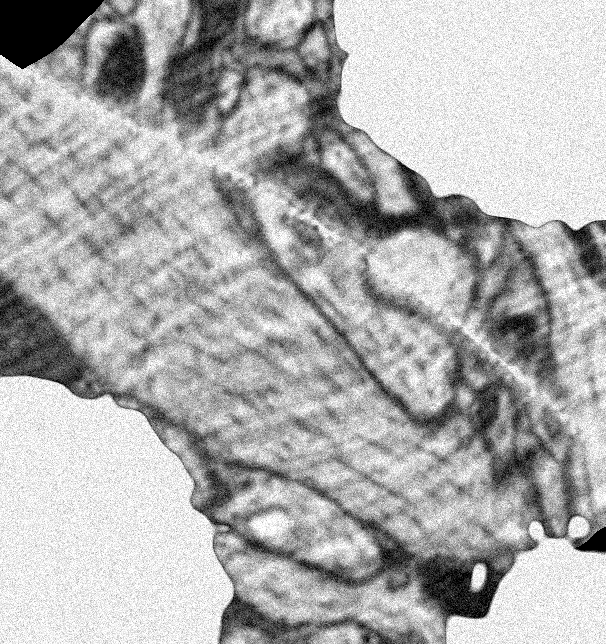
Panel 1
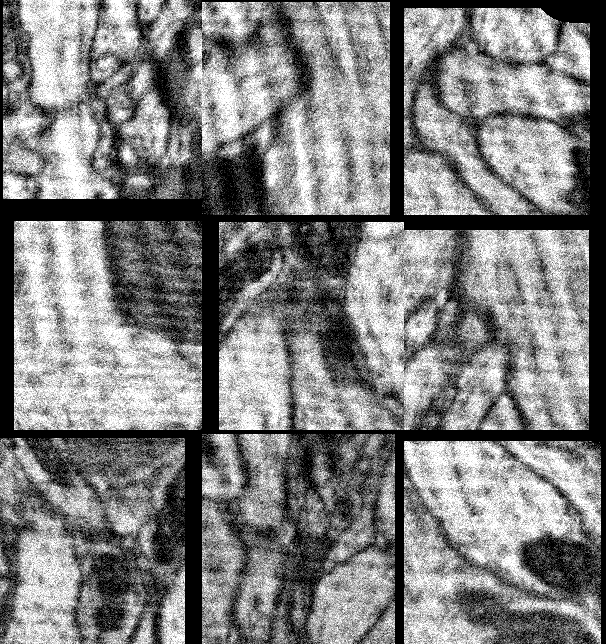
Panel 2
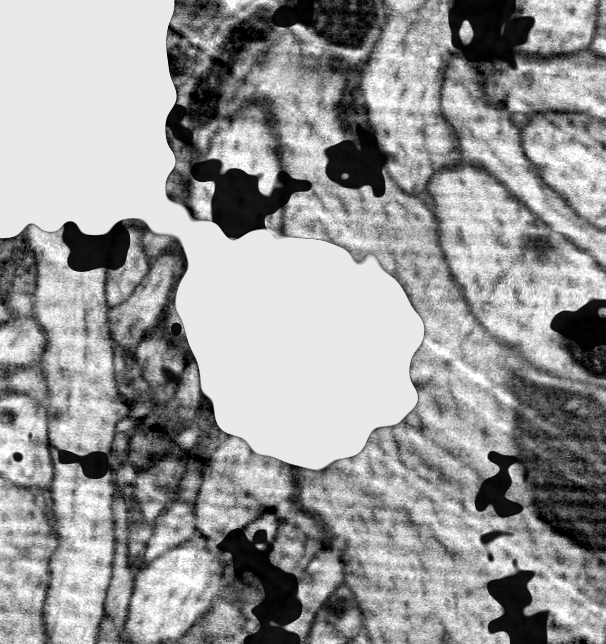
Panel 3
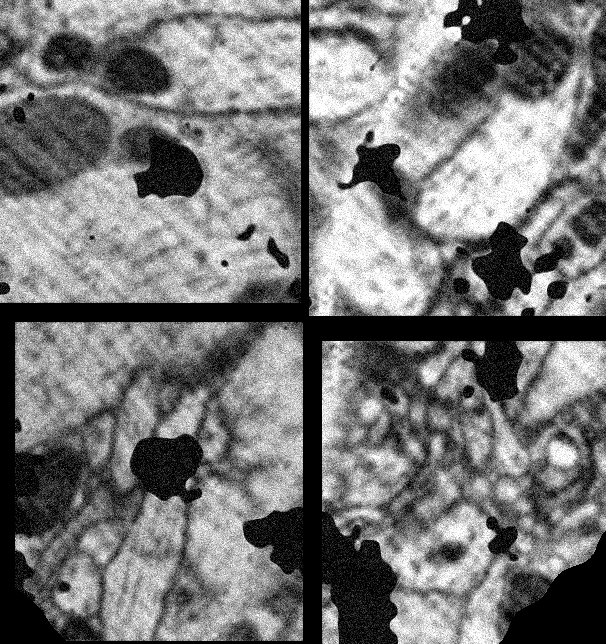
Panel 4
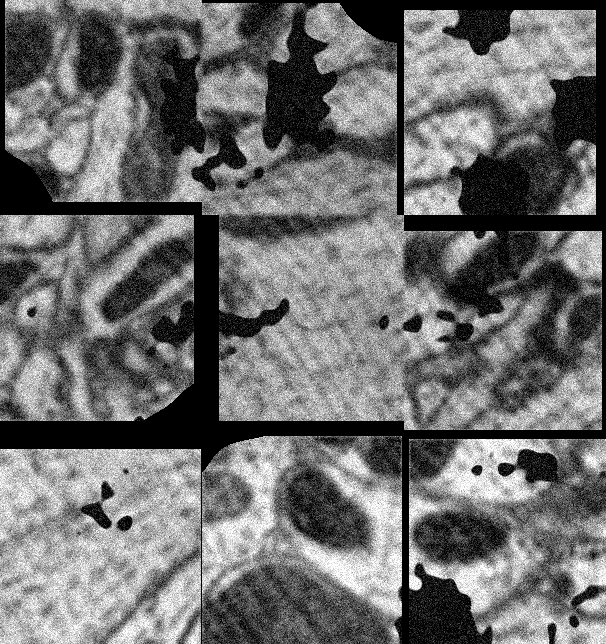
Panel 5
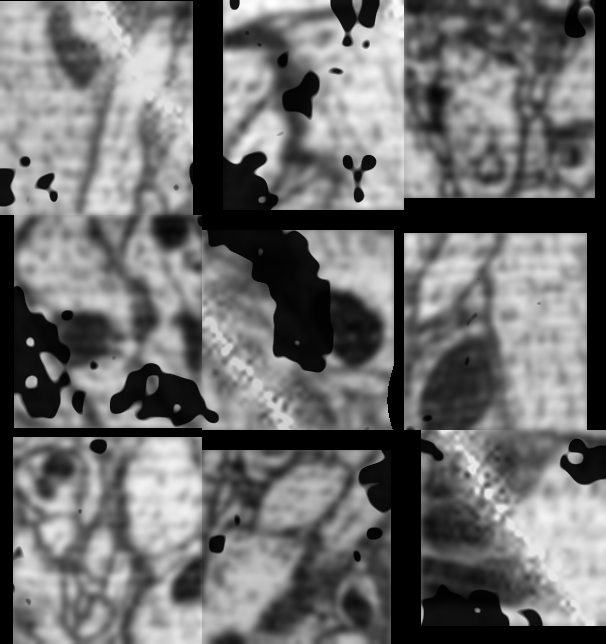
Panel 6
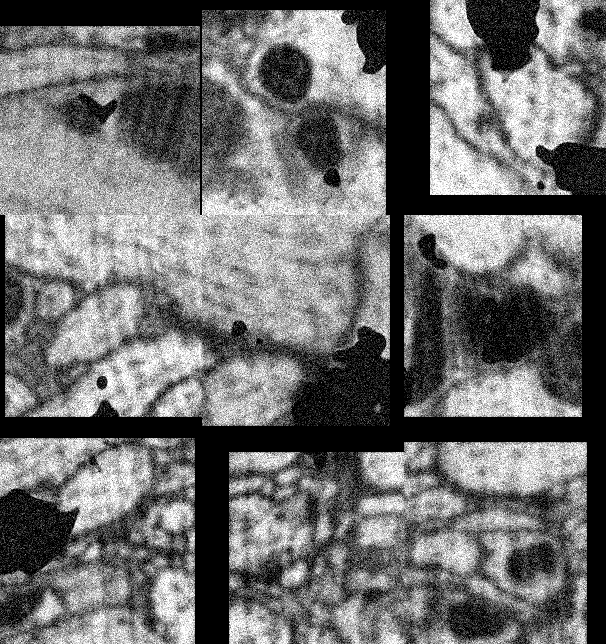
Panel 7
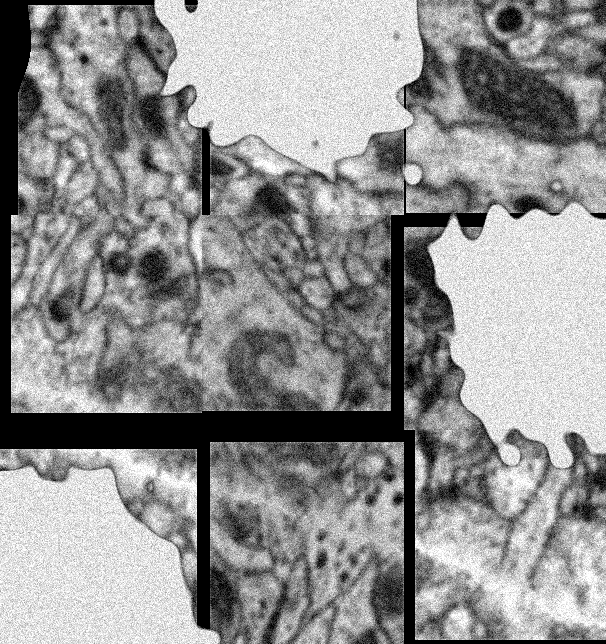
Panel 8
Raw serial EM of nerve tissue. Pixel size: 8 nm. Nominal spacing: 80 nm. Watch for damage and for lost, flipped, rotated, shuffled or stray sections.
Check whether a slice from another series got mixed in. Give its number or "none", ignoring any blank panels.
8

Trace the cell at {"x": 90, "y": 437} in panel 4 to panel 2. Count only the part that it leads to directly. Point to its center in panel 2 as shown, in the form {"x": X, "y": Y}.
{"x": 501, "y": 425}

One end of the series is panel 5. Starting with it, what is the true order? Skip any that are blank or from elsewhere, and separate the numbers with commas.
5, 1, 3, 2, 4, 7, 6

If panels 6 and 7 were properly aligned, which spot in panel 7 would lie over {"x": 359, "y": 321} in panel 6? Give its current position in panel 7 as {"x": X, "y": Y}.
{"x": 289, "y": 63}

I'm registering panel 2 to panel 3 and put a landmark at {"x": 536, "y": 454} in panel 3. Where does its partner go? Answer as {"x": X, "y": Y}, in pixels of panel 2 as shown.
{"x": 119, "y": 252}

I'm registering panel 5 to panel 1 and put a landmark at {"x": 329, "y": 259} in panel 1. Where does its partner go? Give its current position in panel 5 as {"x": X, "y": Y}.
{"x": 162, "y": 623}

